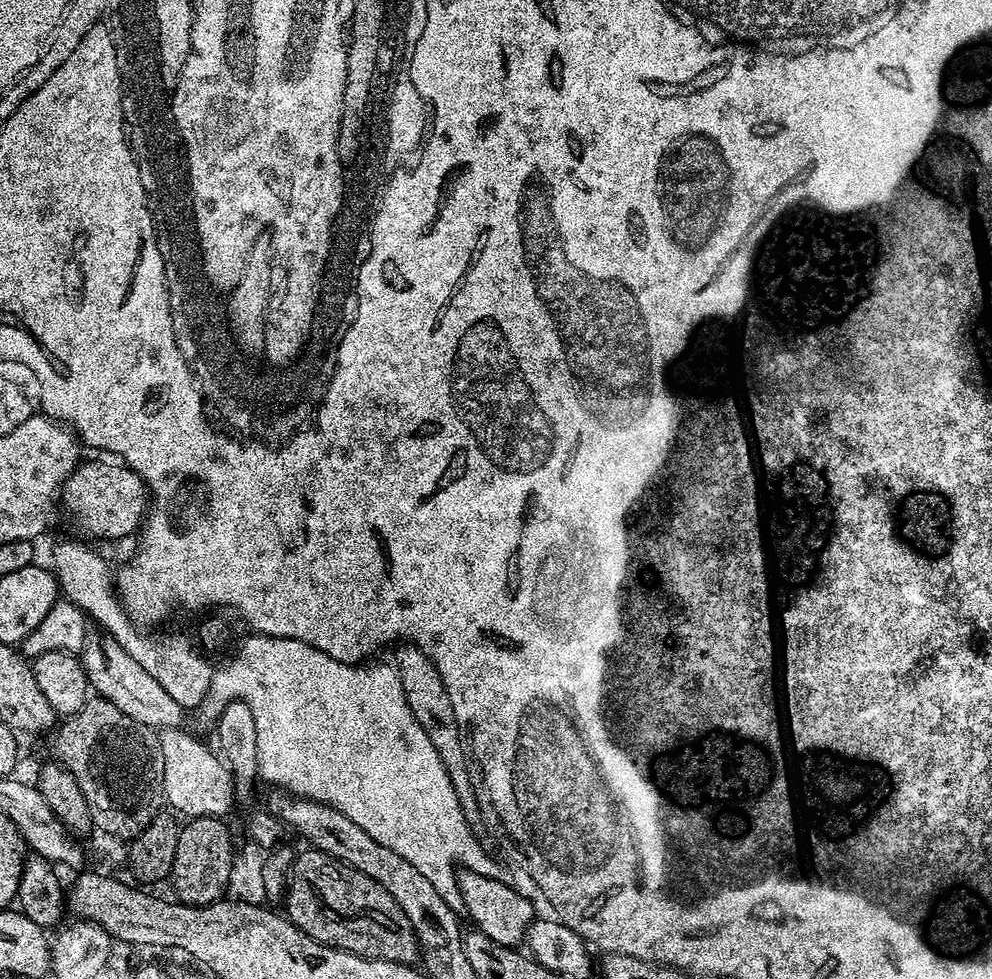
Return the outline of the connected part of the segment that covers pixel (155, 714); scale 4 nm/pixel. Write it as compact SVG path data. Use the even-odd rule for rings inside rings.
M111 638L105 639L105 641L104 656L92 656L89 660L83 661L84 674L88 678L91 691L114 706L118 706L118 710L122 710L122 714L126 714L141 725L171 725L173 723L172 715L178 712L174 698L150 674L142 670L142 666L134 658L130 658L118 642Z

